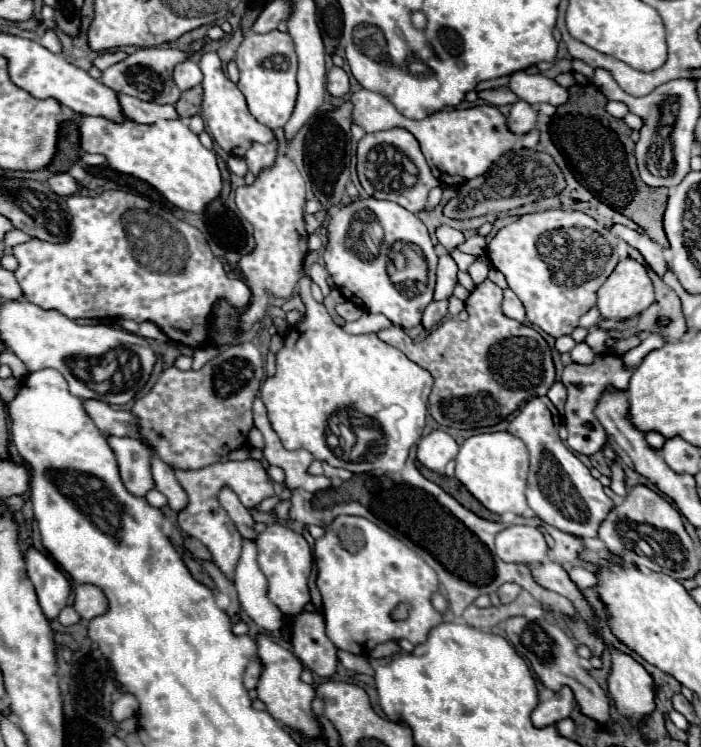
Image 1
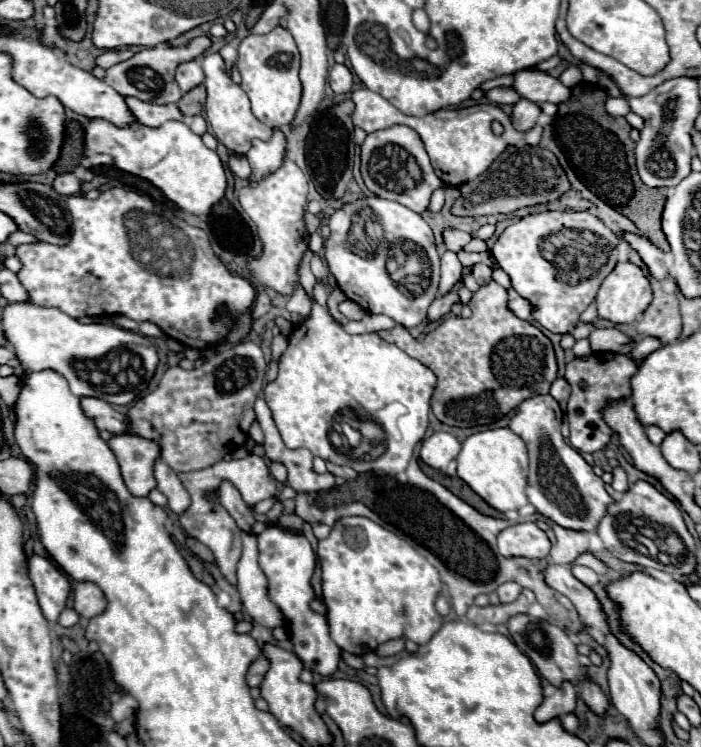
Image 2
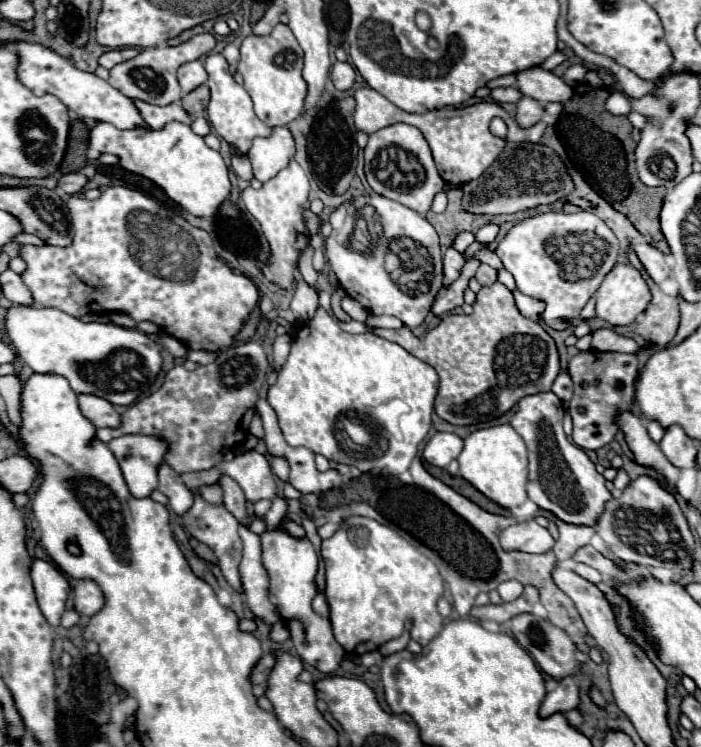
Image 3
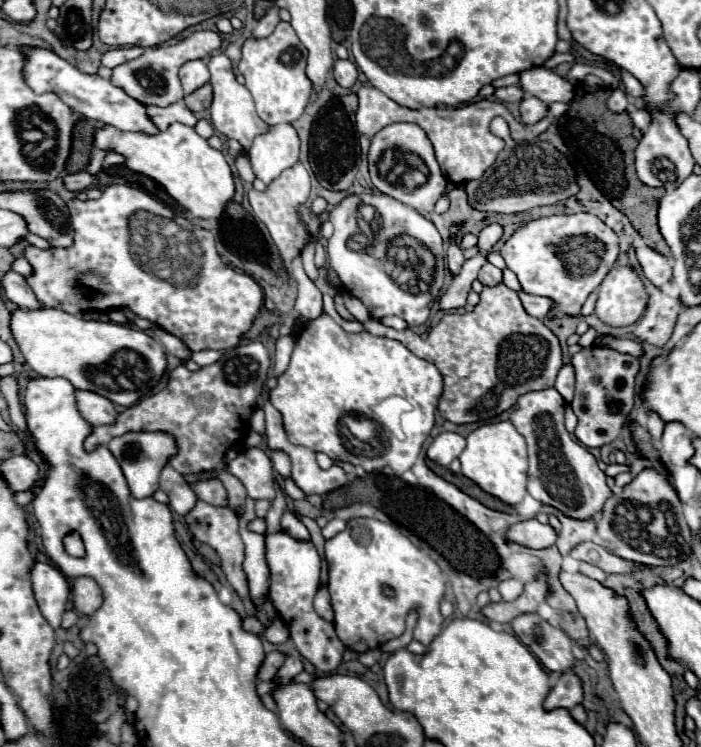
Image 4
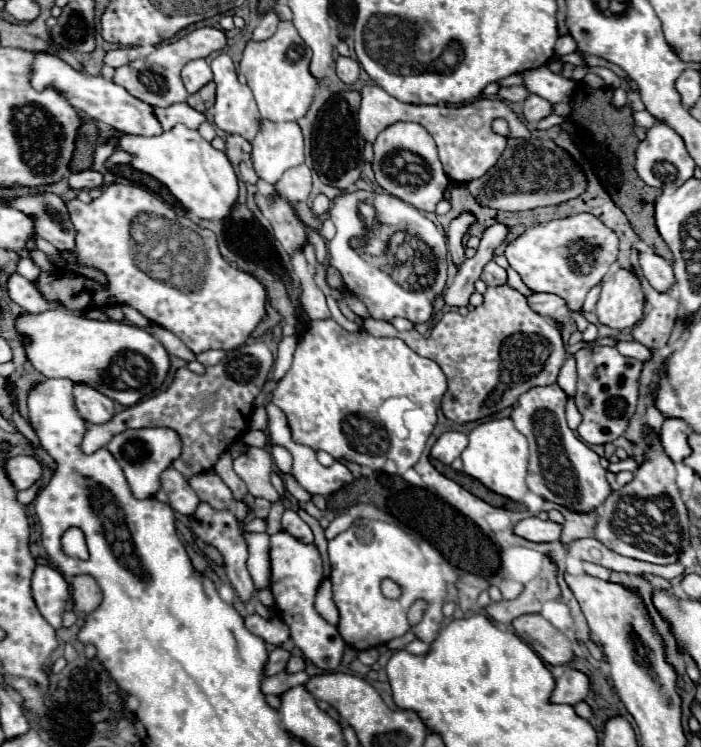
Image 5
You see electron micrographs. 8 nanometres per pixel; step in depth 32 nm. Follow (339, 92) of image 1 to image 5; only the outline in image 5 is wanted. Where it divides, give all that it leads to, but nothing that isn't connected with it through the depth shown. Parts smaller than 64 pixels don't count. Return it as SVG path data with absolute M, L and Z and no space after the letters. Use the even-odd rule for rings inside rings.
M338 58L336 60L336 74L344 84L354 84L360 74L360 66L354 58Z

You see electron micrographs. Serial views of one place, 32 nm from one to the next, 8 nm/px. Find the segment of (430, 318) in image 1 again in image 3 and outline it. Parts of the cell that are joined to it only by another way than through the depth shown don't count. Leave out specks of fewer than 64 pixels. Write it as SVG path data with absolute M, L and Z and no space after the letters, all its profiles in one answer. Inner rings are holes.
M478 260L466 262L466 266L462 268L460 278L458 278L458 280L448 288L448 290L438 292L438 296L436 296L434 304L432 304L432 310L430 310L434 316L442 316L442 314L454 310L456 306L462 306L462 304L464 304L462 294L464 294L464 290L468 288L468 280L474 276L474 272L476 272L478 266L480 266Z

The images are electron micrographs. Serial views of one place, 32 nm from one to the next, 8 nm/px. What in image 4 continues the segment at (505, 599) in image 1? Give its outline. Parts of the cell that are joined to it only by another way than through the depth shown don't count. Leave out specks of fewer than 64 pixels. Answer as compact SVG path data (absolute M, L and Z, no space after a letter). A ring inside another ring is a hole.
M504 580L504 582L500 582L498 590L502 594L502 600L516 600L522 594L524 584L518 580Z

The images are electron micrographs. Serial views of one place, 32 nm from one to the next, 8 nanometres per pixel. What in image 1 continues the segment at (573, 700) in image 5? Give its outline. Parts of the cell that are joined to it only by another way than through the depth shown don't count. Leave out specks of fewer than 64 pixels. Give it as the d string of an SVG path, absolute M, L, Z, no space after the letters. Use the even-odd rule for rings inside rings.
M564 686L562 690L558 690L548 700L544 700L536 706L536 710L532 712L532 724L536 728L554 726L560 720L568 718L572 714L572 710L574 710L574 696L572 696L572 690L568 686Z

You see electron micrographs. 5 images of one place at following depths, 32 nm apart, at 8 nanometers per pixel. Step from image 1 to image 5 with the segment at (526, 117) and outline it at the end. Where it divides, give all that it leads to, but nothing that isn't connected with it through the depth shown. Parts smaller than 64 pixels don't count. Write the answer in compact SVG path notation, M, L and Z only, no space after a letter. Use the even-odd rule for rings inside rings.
M530 94L530 96L524 100L522 112L524 112L526 122L538 122L538 120L546 118L546 116L552 112L552 104L546 102L546 100L540 98L540 96Z

